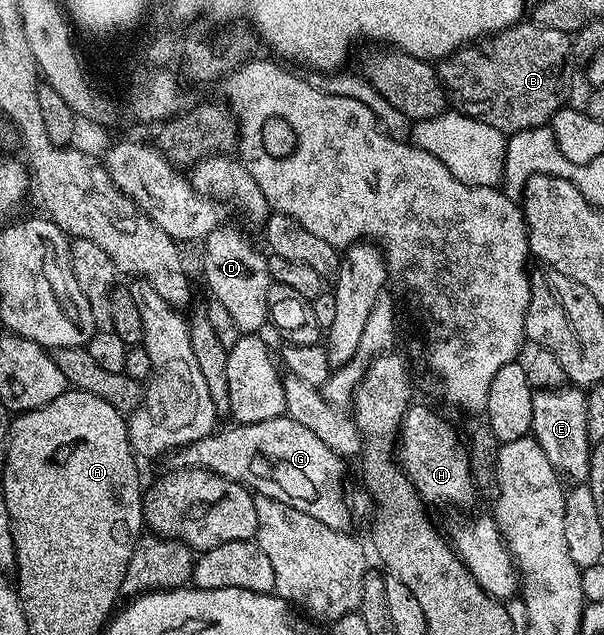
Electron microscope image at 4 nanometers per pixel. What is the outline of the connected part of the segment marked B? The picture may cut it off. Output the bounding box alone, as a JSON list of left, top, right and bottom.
[436,22,573,134]

